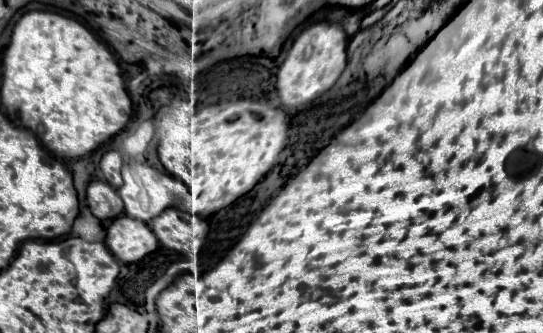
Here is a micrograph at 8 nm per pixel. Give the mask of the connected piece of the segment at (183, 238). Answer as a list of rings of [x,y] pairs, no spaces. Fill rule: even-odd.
[[[166,209],[164,213],[160,213],[160,217],[150,221],[150,229],[156,233],[160,245],[164,245],[166,249],[174,249],[182,255],[192,253],[194,247],[192,215],[180,209]]]

